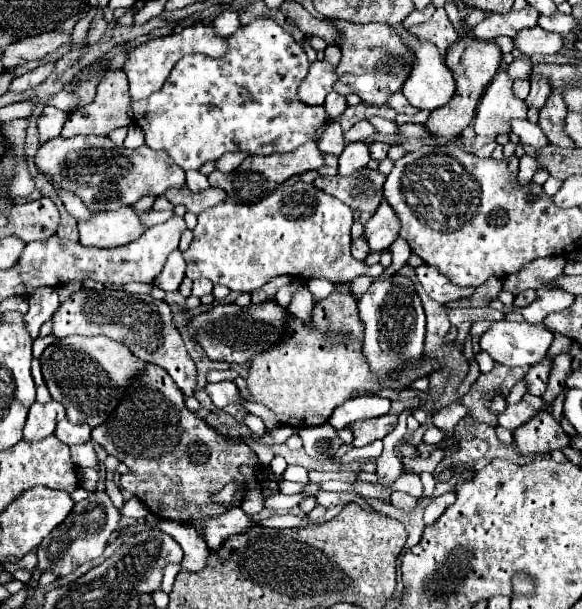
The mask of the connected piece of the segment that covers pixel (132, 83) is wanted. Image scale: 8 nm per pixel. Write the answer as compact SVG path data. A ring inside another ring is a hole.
M195 23L191 27L185 27L181 33L171 33L167 37L157 37L151 39L143 45L139 45L131 55L129 61L125 63L125 73L129 79L129 95L131 99L145 99L151 93L159 91L165 83L165 79L169 77L171 69L175 67L175 63L191 53L205 53L205 55L213 55L213 57L221 57L225 53L225 37L219 37L213 33L209 23Z

